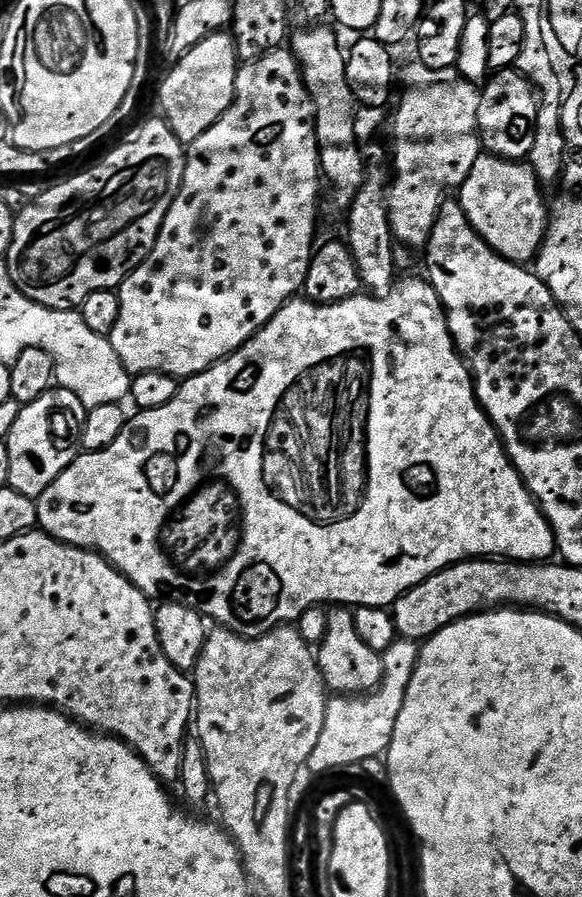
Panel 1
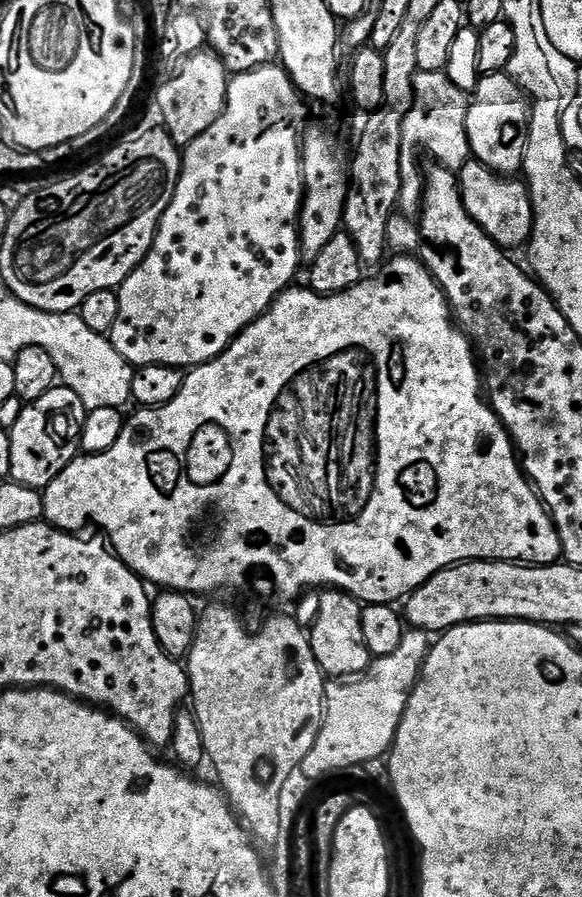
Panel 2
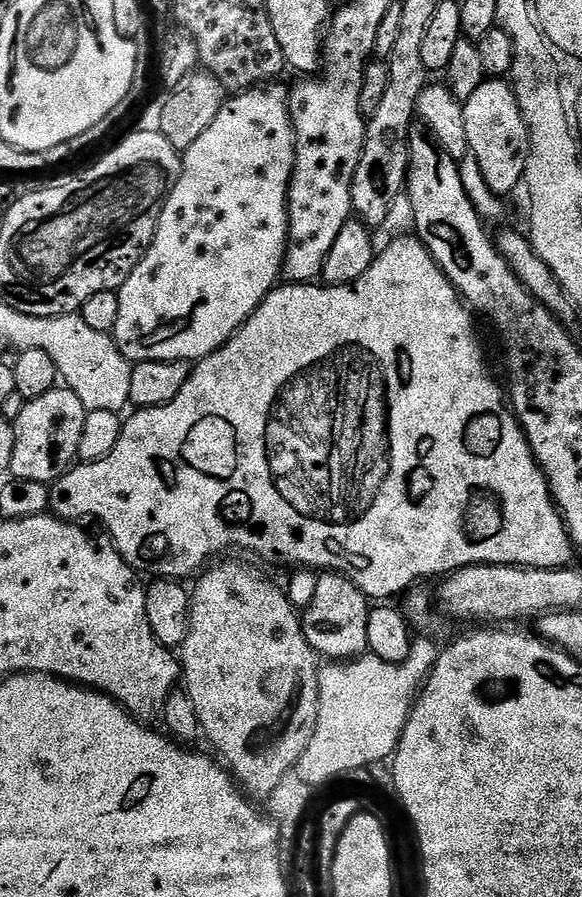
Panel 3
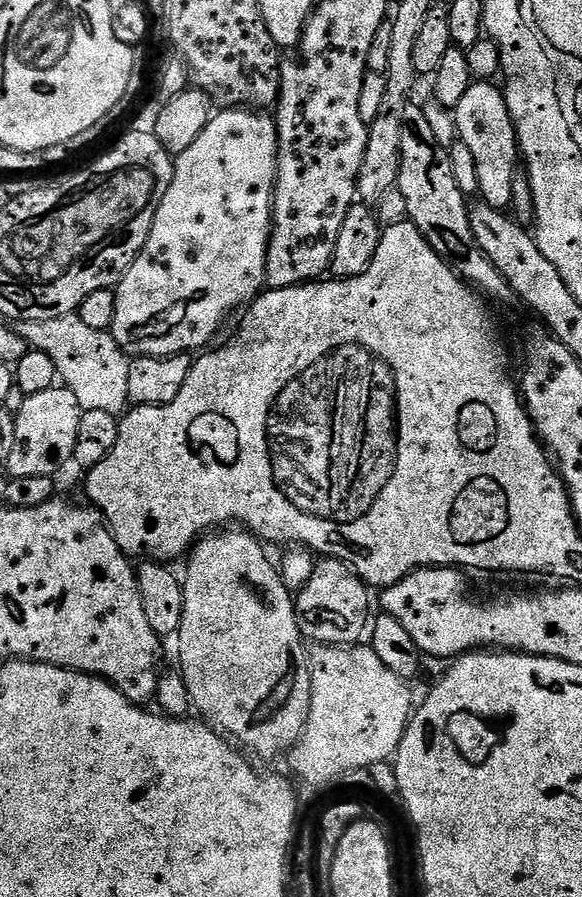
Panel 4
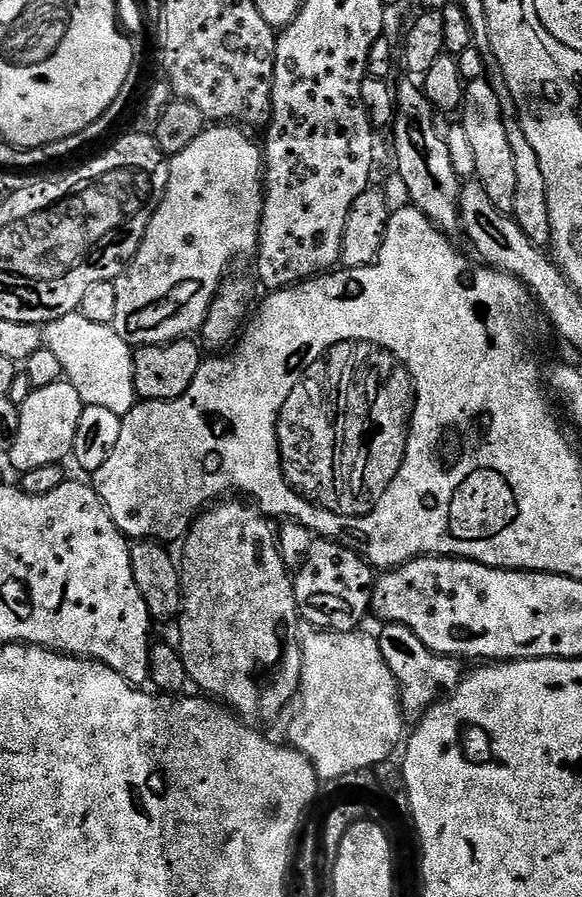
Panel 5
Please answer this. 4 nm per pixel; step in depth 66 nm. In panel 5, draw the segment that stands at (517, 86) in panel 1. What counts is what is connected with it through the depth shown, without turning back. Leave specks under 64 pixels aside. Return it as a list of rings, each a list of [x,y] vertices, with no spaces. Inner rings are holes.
[[[487,79],[473,80],[464,89],[464,102],[462,105],[462,123],[466,130],[466,135],[470,137],[470,146],[474,149],[474,162],[476,163],[475,179],[484,187],[486,194],[490,194],[490,202],[498,206],[500,212],[511,213],[514,206],[514,154],[510,150],[510,138],[506,138],[506,126],[502,118],[502,106],[498,102],[498,94],[495,87]]]

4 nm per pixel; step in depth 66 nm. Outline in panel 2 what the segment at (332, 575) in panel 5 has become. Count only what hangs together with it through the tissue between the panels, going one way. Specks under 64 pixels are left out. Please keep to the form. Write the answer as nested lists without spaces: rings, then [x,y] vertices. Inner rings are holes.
[[[324,590],[319,593],[321,605],[318,616],[310,627],[310,639],[314,658],[328,678],[355,678],[371,669],[374,659],[366,646],[366,634],[362,634],[362,605],[348,592]]]

